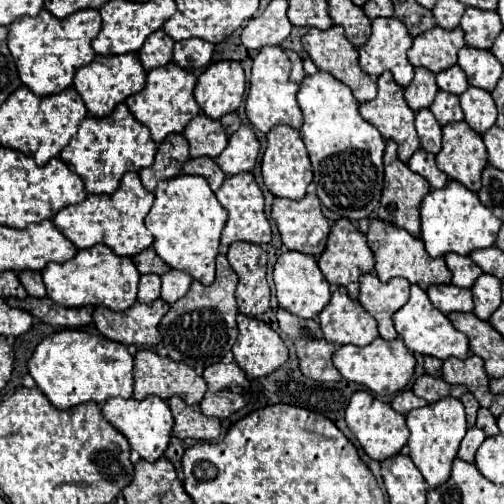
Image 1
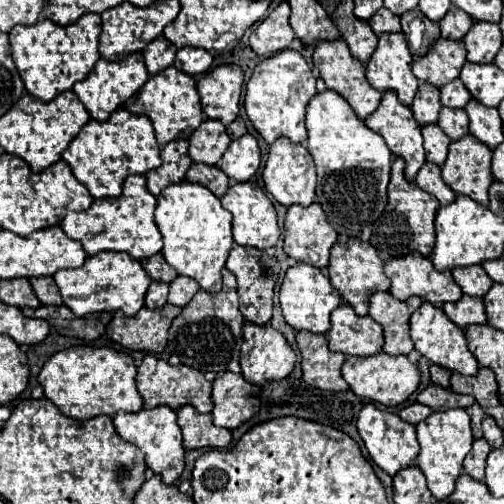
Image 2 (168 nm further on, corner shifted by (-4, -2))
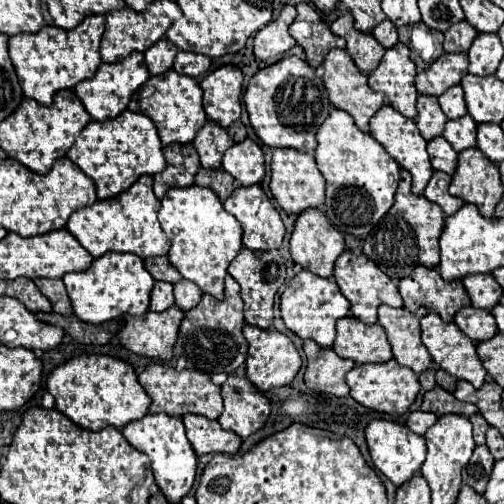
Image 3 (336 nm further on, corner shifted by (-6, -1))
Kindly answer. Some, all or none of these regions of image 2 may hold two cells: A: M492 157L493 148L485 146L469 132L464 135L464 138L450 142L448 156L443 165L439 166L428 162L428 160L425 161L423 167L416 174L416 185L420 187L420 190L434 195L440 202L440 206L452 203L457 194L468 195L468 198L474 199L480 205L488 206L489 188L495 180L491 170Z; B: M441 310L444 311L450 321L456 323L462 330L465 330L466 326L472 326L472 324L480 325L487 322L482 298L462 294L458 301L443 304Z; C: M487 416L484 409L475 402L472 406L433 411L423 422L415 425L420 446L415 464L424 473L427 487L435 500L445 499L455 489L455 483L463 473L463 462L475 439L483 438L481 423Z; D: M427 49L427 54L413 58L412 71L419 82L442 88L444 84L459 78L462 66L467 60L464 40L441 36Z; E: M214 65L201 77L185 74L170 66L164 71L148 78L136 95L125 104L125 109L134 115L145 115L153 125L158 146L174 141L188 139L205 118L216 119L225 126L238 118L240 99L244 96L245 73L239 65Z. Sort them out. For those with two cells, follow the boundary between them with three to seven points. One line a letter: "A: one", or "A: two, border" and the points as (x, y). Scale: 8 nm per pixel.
A: two, border (441, 166), (441, 179), (456, 194)
B: one
C: two, border (466, 409), (472, 435), (475, 438)
D: one
E: two, border (197, 79), (196, 89), (202, 112), (206, 116)

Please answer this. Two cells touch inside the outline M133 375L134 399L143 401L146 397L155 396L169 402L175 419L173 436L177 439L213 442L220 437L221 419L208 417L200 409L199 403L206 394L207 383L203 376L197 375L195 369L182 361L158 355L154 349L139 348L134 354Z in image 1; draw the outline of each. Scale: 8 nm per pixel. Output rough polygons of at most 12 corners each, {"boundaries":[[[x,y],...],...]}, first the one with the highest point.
{"boundaries":[[[139,348],[133,398],[201,403],[207,383],[182,361]],[[178,396],[168,402],[177,439],[213,442],[221,419]]]}

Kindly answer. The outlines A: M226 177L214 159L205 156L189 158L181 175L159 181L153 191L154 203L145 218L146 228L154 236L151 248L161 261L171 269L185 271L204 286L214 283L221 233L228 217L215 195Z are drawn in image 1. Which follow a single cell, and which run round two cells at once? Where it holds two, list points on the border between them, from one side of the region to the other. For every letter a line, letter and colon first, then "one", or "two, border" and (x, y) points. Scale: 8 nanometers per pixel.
A: two, border (181, 174), (200, 176), (214, 192)

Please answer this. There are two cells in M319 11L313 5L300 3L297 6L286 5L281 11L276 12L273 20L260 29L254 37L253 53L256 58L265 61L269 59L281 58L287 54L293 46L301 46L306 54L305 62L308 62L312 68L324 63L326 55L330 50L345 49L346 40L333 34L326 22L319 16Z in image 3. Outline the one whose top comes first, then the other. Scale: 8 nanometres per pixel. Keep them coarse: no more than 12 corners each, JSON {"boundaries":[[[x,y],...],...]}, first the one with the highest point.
{"boundaries":[[[300,3],[289,34],[305,62],[322,65],[330,50],[345,49],[313,5]],[[283,6],[254,37],[253,53],[281,58],[296,40],[289,34],[297,8]]]}

